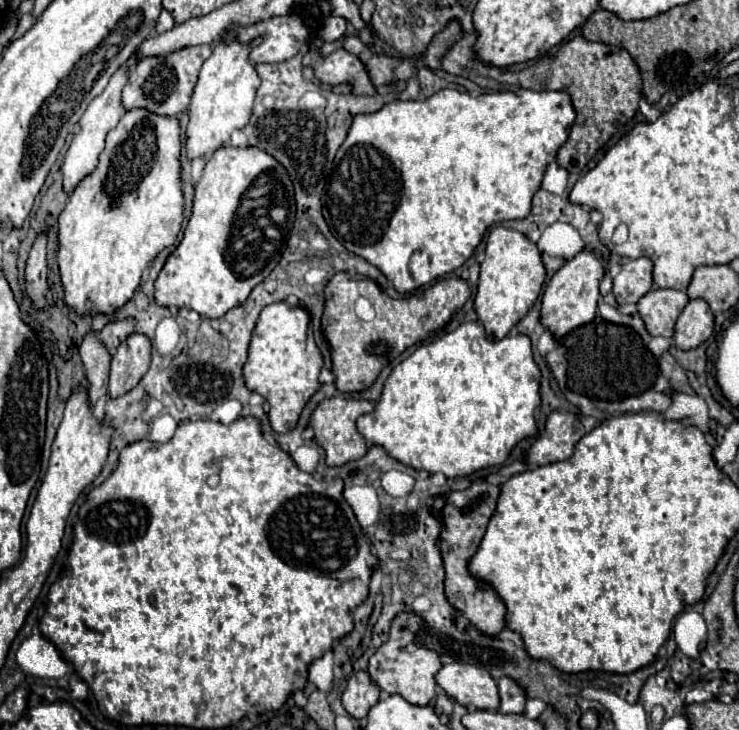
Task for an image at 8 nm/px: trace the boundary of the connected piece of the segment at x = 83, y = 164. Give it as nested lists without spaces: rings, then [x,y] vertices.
[[[130,57],[128,63],[124,63],[124,67],[120,67],[120,69],[110,77],[110,83],[106,85],[106,89],[86,107],[86,113],[84,113],[82,119],[80,119],[82,131],[74,135],[72,145],[68,147],[68,151],[66,151],[66,155],[64,155],[64,161],[62,161],[62,169],[60,169],[60,171],[62,171],[62,189],[64,189],[68,195],[78,187],[78,183],[80,183],[84,177],[88,177],[88,175],[94,173],[94,169],[96,169],[96,165],[98,165],[98,157],[100,157],[100,153],[104,151],[104,139],[106,139],[108,131],[112,131],[112,129],[118,125],[120,117],[124,115],[124,109],[120,109],[120,91],[122,91],[122,87],[126,85],[128,73],[130,73],[130,69],[132,69],[134,65],[136,65],[136,61]]]

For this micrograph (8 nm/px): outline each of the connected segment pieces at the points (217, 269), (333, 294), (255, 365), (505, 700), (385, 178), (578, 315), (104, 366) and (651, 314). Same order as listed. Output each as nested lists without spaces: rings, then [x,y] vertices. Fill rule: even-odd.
[[[222,147],[206,163],[202,177],[196,185],[194,205],[190,221],[184,229],[184,237],[176,251],[168,257],[154,283],[156,305],[168,309],[192,309],[200,317],[220,319],[232,307],[242,305],[250,291],[262,283],[278,265],[282,251],[286,249],[288,235],[294,223],[294,189],[288,173],[278,161],[272,161],[268,153],[256,147]]]
[[[336,273],[328,285],[326,285],[326,317],[332,321],[326,325],[324,333],[326,333],[326,339],[332,347],[332,373],[336,375],[336,389],[342,391],[342,393],[360,393],[364,389],[368,389],[380,375],[380,371],[396,357],[400,357],[404,353],[404,349],[416,345],[418,341],[426,339],[426,335],[430,335],[432,331],[436,329],[442,329],[450,319],[452,315],[464,307],[464,303],[470,299],[472,295],[472,289],[470,285],[464,281],[464,279],[442,279],[434,285],[430,285],[422,297],[418,295],[412,295],[412,297],[406,297],[406,299],[390,299],[378,285],[376,281],[372,279],[352,279],[348,273]],[[366,299],[372,305],[376,312],[376,319],[370,321],[370,323],[364,323],[356,317],[354,313],[354,305],[357,300]]]
[[[272,303],[262,309],[252,333],[248,361],[244,365],[244,381],[250,391],[260,393],[268,401],[270,425],[278,435],[296,427],[302,409],[320,389],[318,375],[322,365],[324,359],[310,333],[310,315],[306,309],[286,309],[284,303]]]
[[[500,677],[498,679],[498,691],[500,691],[500,711],[502,713],[522,713],[526,705],[526,691],[512,679],[512,677]]]
[[[442,89],[422,101],[394,101],[394,103],[388,103],[378,113],[356,115],[346,141],[342,143],[342,147],[336,153],[332,175],[330,175],[330,181],[328,181],[326,191],[322,195],[324,219],[330,227],[330,233],[348,251],[352,251],[358,257],[364,257],[368,263],[378,267],[388,277],[388,281],[392,281],[392,285],[398,293],[412,293],[412,291],[436,281],[438,277],[458,269],[460,265],[464,265],[472,257],[474,249],[480,245],[484,233],[494,223],[528,217],[528,213],[532,211],[532,197],[542,185],[542,177],[546,173],[546,167],[552,161],[556,161],[556,153],[566,143],[574,119],[576,119],[576,109],[574,109],[568,93],[564,93],[564,91],[540,91],[538,93],[538,91],[530,91],[530,89],[520,89],[516,93],[510,93],[510,91],[486,93],[486,95],[478,95],[478,97],[472,97],[468,93],[460,93],[454,89]]]
[[[580,251],[574,259],[566,261],[560,271],[550,279],[542,295],[542,325],[548,327],[556,337],[564,337],[572,329],[586,325],[596,317],[596,303],[600,299],[600,281],[604,279],[604,265],[592,251]]]
[[[90,333],[84,343],[80,345],[80,357],[84,365],[84,375],[86,375],[86,393],[88,393],[88,403],[94,407],[100,397],[106,395],[108,387],[108,369],[110,369],[110,359],[112,355],[108,349],[100,345],[94,333]]]
[[[652,289],[638,301],[640,317],[646,323],[650,335],[662,335],[666,339],[674,337],[674,325],[678,315],[688,303],[688,295],[676,289]]]

